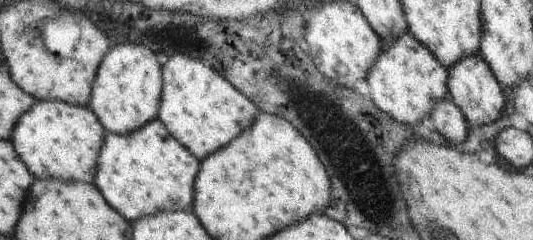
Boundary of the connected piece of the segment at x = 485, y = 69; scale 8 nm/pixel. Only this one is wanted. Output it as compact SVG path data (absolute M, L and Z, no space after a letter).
M479 54L466 55L446 70L449 76L447 80L448 96L462 111L468 126L489 125L502 116L506 99L500 83L496 80L494 73L482 56Z

